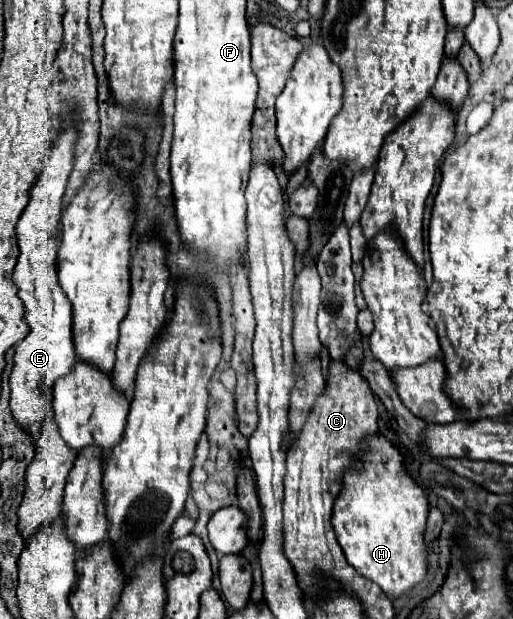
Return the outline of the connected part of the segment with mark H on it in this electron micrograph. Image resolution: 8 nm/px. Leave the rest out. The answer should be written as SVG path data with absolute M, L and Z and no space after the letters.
M369 436L367 440L367 454L365 464L361 470L353 470L345 474L343 478L343 490L335 498L333 508L333 528L337 534L337 540L345 552L347 562L367 580L375 582L391 600L401 596L403 592L415 588L421 584L427 576L427 544L425 544L425 522L427 522L427 496L421 488L415 486L415 482L407 476L403 468L401 454L397 448L387 442L383 436Z

